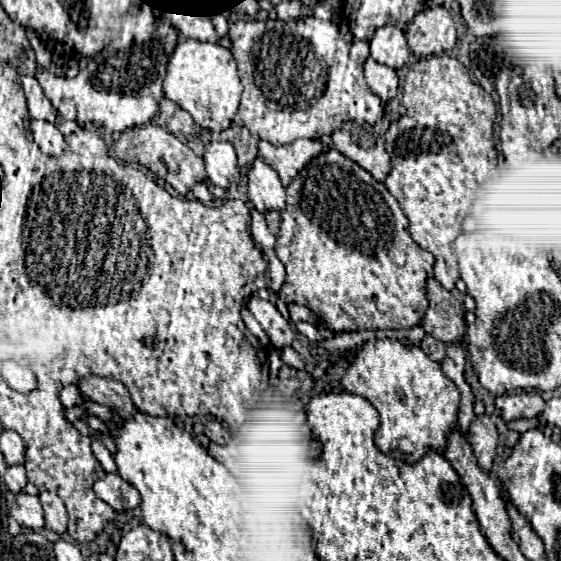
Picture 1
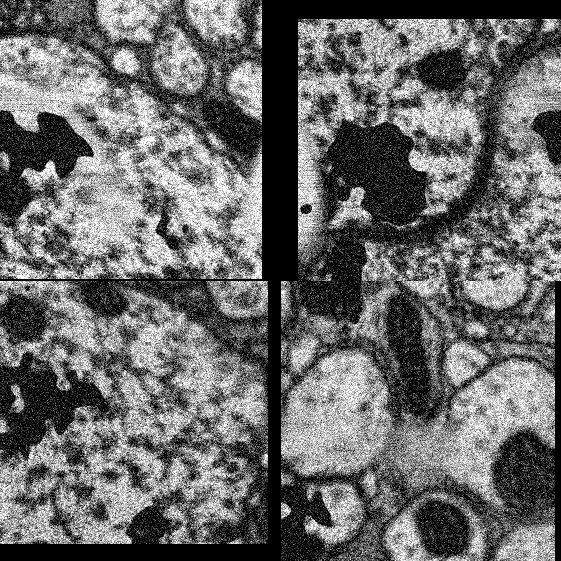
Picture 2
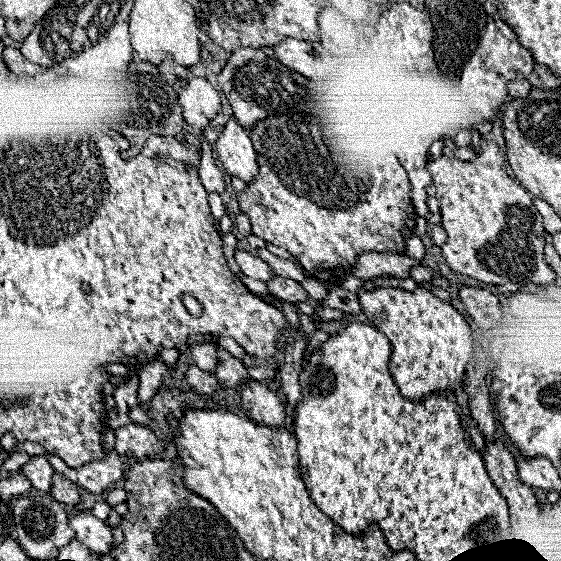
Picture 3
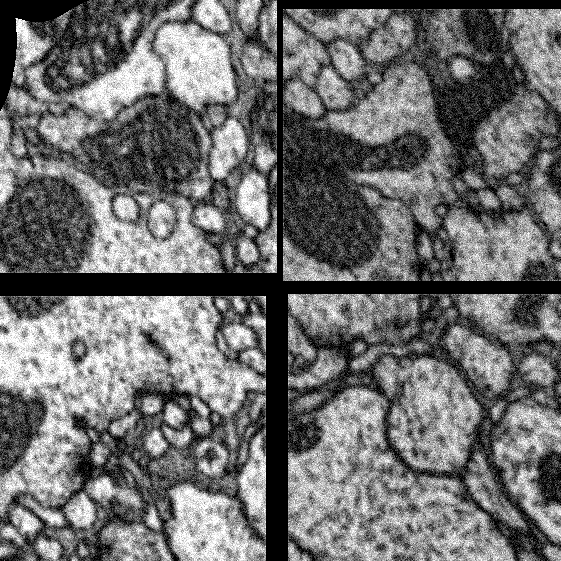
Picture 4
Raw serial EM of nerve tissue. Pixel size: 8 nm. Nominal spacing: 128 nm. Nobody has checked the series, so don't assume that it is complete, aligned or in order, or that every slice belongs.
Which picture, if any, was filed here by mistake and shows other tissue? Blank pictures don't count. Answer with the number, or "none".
2

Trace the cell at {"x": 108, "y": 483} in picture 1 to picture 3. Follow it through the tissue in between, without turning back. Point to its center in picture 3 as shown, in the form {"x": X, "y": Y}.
{"x": 132, "y": 439}

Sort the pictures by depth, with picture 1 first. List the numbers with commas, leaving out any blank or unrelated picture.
1, 3, 4

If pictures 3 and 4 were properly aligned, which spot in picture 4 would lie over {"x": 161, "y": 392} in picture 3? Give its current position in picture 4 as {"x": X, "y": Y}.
{"x": 134, "y": 451}

